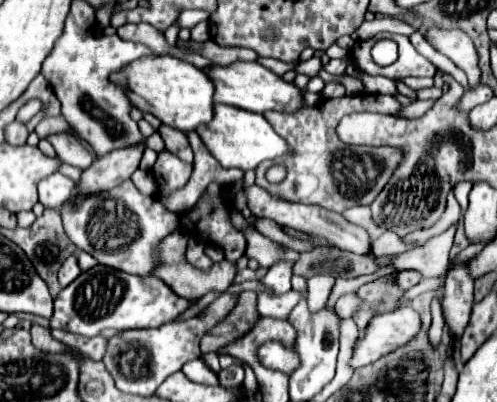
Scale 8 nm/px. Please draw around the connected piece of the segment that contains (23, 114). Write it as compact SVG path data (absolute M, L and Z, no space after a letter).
M30 100L18 111L17 120L26 124L40 111L41 106L42 104L40 100Z

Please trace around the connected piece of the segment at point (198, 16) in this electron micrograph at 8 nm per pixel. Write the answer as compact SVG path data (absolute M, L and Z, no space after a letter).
M188 9L184 11L180 17L178 17L178 23L180 27L194 27L198 25L200 21L208 21L208 13L206 11L200 11L200 9Z

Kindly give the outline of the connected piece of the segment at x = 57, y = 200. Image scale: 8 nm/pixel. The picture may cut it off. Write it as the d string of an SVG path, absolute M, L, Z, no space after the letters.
M54 173L46 179L42 179L38 185L40 203L48 209L60 209L72 197L74 187L76 187L76 183L72 179L68 179L62 173Z

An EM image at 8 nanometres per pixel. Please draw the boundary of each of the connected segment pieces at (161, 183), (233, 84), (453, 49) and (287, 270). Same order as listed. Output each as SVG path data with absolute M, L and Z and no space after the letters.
M162 151L158 155L158 161L152 169L152 175L158 183L158 193L170 193L184 187L190 173L192 173L192 167L184 165L184 161L180 161L176 155L168 151Z
M236 61L230 65L210 65L204 69L204 73L214 83L214 101L216 103L240 107L240 109L254 111L254 113L264 113L270 109L290 113L290 111L304 107L302 95L300 95L302 91L294 83L286 83L282 77L274 75L270 69L262 67L256 61Z
M430 29L426 39L432 47L436 47L440 53L444 53L448 59L452 59L460 69L466 71L470 87L478 85L480 69L478 69L478 53L470 41L470 37L464 31L440 31Z
M276 261L268 273L264 275L262 283L270 289L274 289L276 293L286 293L292 289L290 285L290 279L292 279L292 267L294 263L292 261Z

